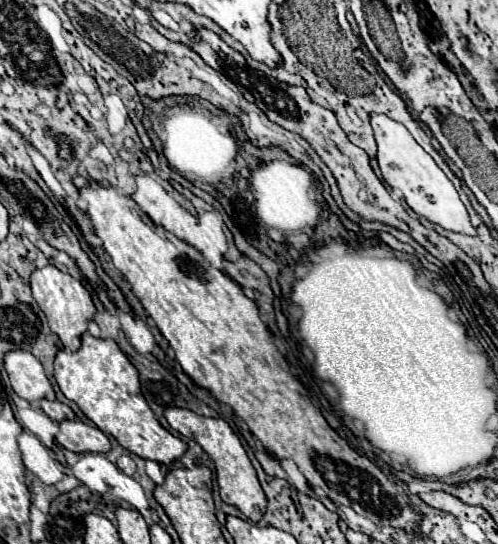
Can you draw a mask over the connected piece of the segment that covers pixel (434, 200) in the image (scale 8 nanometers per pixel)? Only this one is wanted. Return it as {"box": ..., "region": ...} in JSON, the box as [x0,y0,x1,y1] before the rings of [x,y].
{"box":[371,114,477,236],"region":[[[373,114],[371,126],[375,132],[377,146],[379,146],[377,160],[379,160],[379,168],[383,172],[383,178],[393,190],[403,194],[403,198],[411,206],[411,210],[417,216],[423,216],[429,222],[439,224],[441,228],[445,228],[449,232],[477,236],[477,230],[471,226],[467,208],[459,200],[459,194],[457,194],[453,182],[435,164],[435,160],[413,140],[409,130],[403,124],[395,122],[383,114]]]}

